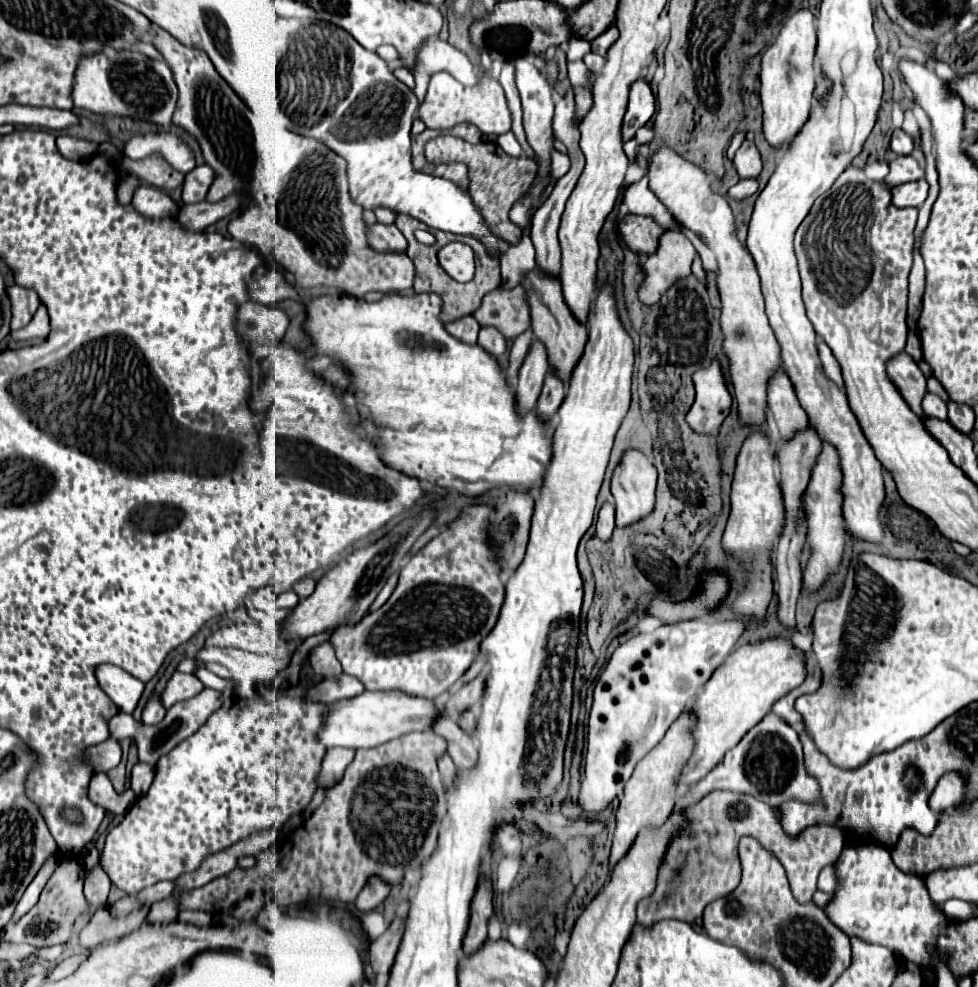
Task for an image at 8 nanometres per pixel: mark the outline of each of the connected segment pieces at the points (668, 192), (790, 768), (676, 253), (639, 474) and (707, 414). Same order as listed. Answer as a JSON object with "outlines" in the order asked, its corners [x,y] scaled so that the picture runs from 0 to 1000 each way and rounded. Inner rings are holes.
{"outlines":[[[[677,149],[671,153],[665,173],[667,196],[683,210],[683,214],[706,234],[716,238],[716,244],[734,262],[732,289],[738,305],[738,335],[740,356],[746,364],[746,382],[751,388],[751,402],[755,406],[757,425],[765,431],[777,431],[781,427],[783,412],[783,386],[791,374],[798,372],[798,352],[781,315],[781,301],[777,295],[777,281],[769,258],[753,240],[751,218],[742,202],[728,194],[724,179],[712,167],[689,157],[689,153]]],[[[783,724],[775,735],[771,735],[761,749],[753,757],[748,757],[740,769],[712,795],[703,799],[699,807],[691,810],[689,824],[697,824],[701,818],[714,814],[720,805],[724,805],[730,799],[744,799],[769,805],[789,818],[796,818],[802,812],[816,810],[830,814],[836,810],[836,793],[832,787],[828,787],[820,775],[820,753],[816,749],[816,743],[804,735],[793,724]]],[[[681,234],[675,238],[673,254],[665,258],[658,266],[661,283],[656,287],[654,299],[661,309],[671,307],[681,295],[681,291],[689,289],[691,283],[706,279],[706,268],[712,260],[712,252],[697,236]]],[[[642,457],[626,483],[626,502],[630,506],[630,534],[642,534],[644,530],[658,526],[661,522],[665,522],[665,518],[669,518],[671,489],[673,479],[663,463],[658,463],[654,457]]],[[[728,366],[718,376],[712,376],[710,392],[712,392],[712,406],[701,420],[706,433],[714,439],[734,437],[742,420],[746,418],[748,410],[748,400],[742,392],[736,366]]]]}

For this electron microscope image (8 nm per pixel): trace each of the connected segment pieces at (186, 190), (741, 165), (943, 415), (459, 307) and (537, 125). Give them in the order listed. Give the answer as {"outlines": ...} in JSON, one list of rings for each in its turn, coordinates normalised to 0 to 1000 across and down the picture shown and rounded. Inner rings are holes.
{"outlines":[[[[202,167],[194,175],[190,175],[189,183],[186,188],[186,204],[190,208],[211,204],[213,191],[217,187],[219,173],[213,167]]],[[[761,143],[757,147],[757,151],[751,157],[751,167],[753,167],[757,181],[767,181],[767,179],[773,181],[777,177],[779,161],[777,161],[777,155],[769,143]]],[[[949,398],[943,406],[943,412],[945,412],[945,418],[951,420],[951,422],[957,422],[957,425],[969,425],[969,414],[967,414],[967,408],[955,400],[955,398]]],[[[405,218],[405,230],[407,230],[407,232],[411,234],[411,238],[415,240],[415,244],[417,244],[415,258],[421,262],[421,266],[423,266],[423,271],[425,271],[423,295],[425,295],[425,297],[448,297],[448,299],[452,301],[454,313],[452,313],[450,323],[452,323],[454,327],[462,327],[462,325],[466,325],[466,323],[470,323],[470,321],[483,319],[483,317],[491,311],[493,301],[495,301],[497,297],[505,295],[505,293],[511,289],[511,275],[509,275],[509,271],[505,271],[505,266],[503,266],[503,271],[501,271],[501,266],[495,266],[495,268],[493,268],[493,262],[487,262],[487,279],[485,279],[485,285],[481,285],[481,287],[468,287],[468,285],[464,285],[464,283],[450,271],[450,266],[448,266],[448,262],[446,262],[446,256],[448,256],[456,246],[460,246],[460,244],[470,244],[468,238],[438,232],[438,234],[446,240],[446,246],[444,246],[444,248],[431,248],[431,246],[425,244],[423,234],[425,234],[425,232],[434,232],[434,226],[429,226],[427,222],[423,222],[423,220],[419,220],[419,218]]],[[[532,56],[528,60],[528,88],[532,92],[532,100],[534,100],[534,112],[536,112],[536,133],[540,139],[540,145],[544,147],[544,151],[550,157],[552,169],[550,169],[550,179],[542,191],[542,198],[538,202],[534,202],[534,206],[530,204],[526,208],[526,212],[521,214],[521,222],[530,228],[530,230],[538,230],[540,226],[540,214],[544,210],[544,206],[552,200],[554,191],[562,185],[562,151],[564,151],[564,117],[566,117],[566,102],[564,102],[564,90],[558,84],[558,80],[552,76],[552,72],[544,66],[546,64],[546,56]]]]}

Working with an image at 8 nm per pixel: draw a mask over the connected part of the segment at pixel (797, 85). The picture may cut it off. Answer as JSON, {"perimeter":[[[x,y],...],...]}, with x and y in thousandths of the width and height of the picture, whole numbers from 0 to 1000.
{"perimeter":[[[820,7],[810,13],[793,42],[779,56],[779,88],[777,100],[781,108],[781,139],[791,151],[804,151],[812,143],[812,137],[820,133],[828,121],[830,90],[832,90],[832,52],[834,52],[834,23],[828,9]]]}

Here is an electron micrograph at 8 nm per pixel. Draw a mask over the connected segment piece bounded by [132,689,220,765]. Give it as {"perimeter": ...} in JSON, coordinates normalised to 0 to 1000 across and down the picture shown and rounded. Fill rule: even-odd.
{"perimeter":[[[209,698],[204,700],[200,706],[196,708],[190,708],[190,710],[184,710],[180,714],[176,714],[168,726],[166,733],[157,735],[157,737],[149,737],[145,733],[139,733],[139,739],[137,741],[137,749],[141,753],[141,763],[143,763],[143,771],[149,771],[149,773],[155,773],[160,775],[160,771],[170,765],[172,761],[176,761],[184,751],[188,751],[190,747],[194,747],[196,743],[200,743],[209,733],[211,728],[219,722],[219,718],[225,716],[225,702],[219,700],[219,698]]]}

